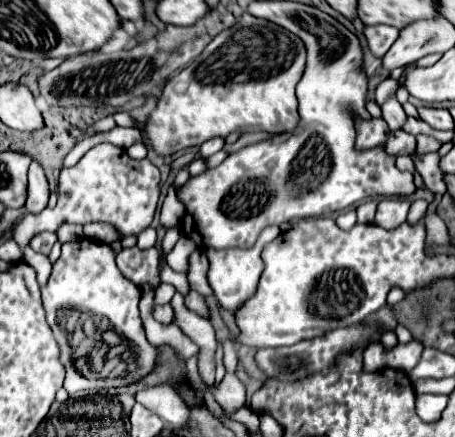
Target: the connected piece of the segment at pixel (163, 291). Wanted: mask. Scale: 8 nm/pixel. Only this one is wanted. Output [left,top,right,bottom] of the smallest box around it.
[152,282,175,311]

